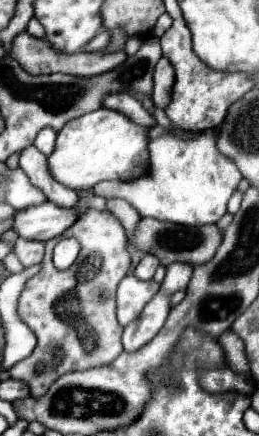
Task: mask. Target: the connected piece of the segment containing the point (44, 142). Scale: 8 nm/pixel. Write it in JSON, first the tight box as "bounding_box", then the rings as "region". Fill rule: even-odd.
{"bounding_box":[34,129,56,157],"region":[[[42,129],[34,141],[34,145],[48,157],[52,151],[54,151],[54,145],[56,145],[56,131],[52,129]]]}

